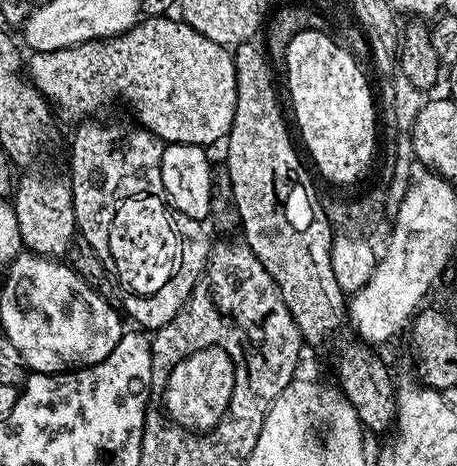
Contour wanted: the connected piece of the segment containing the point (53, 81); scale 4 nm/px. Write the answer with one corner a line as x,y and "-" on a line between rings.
172,16
161,17
145,17
143,20
137,21
136,25
131,26
124,34
115,38
99,38
96,42
83,42
77,46
70,48
62,48
54,52
42,52
41,54
33,53
32,59
27,59
26,73
33,86
44,95
49,103
54,104
55,109
64,118
69,118
73,124
79,123
81,120
91,119
96,116
99,110
107,108
111,102
116,102
121,98
130,109
136,113
136,118
143,129
156,135
165,144
186,144
187,146
202,146
211,148
216,141
227,139
230,128
234,124
234,108
236,107
236,69
234,68
234,60
232,59
233,51
227,46
219,46
214,40
210,40
206,36
202,36
194,28
187,26
183,20
170,18

